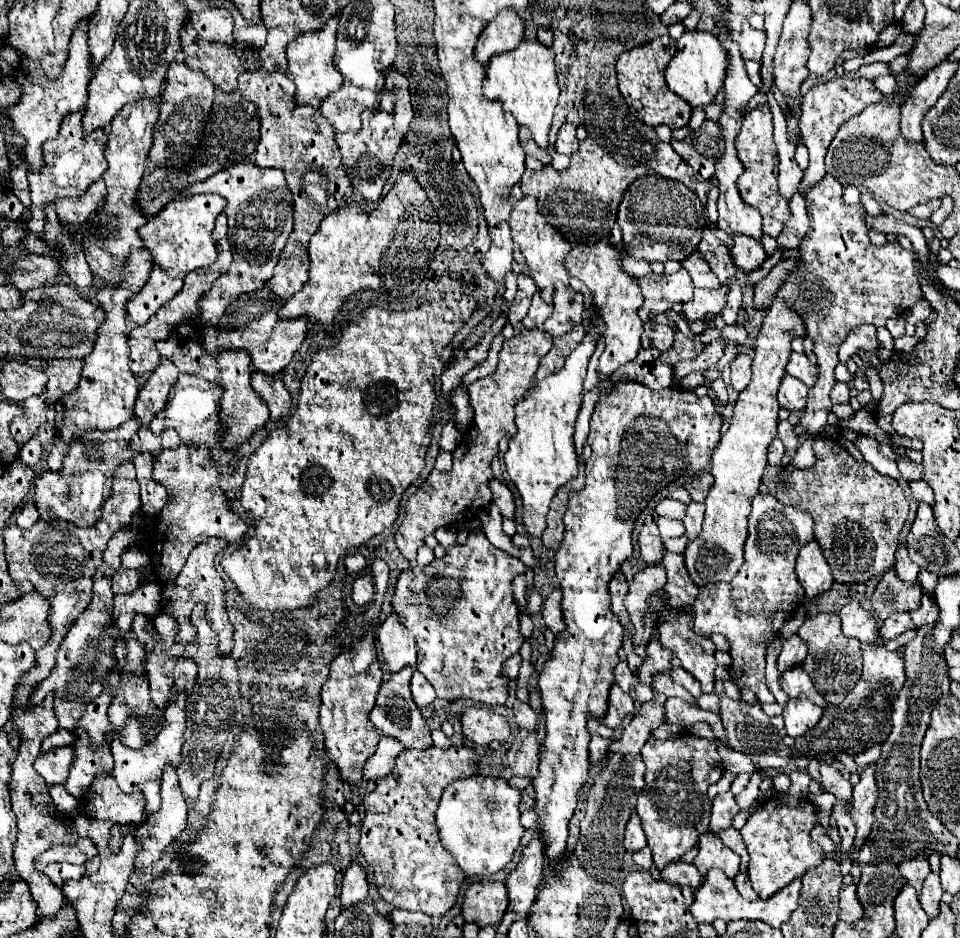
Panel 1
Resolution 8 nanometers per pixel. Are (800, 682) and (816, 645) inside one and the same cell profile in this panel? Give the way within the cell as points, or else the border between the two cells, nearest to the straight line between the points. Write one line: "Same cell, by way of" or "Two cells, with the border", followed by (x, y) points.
Two cells, with the border (802, 667), (809, 675), (809, 678), (811, 678), (817, 692), (825, 698), (828, 705)

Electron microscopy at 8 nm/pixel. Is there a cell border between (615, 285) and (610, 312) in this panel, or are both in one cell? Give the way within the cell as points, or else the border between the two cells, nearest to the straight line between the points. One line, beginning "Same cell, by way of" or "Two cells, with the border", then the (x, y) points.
Same cell, by way of (614, 299)

